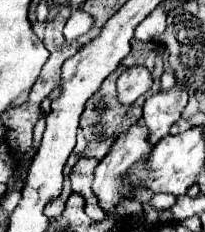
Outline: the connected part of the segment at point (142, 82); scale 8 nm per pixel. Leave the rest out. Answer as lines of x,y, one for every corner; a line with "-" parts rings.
131,67
121,73
117,81
117,99
123,105
131,105
137,97
145,95
151,87
151,73
145,67

